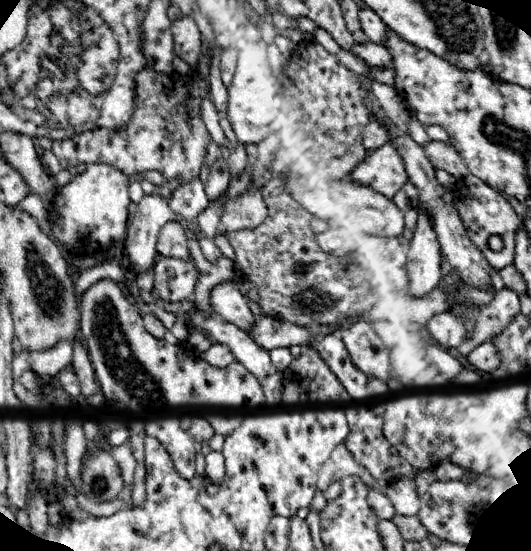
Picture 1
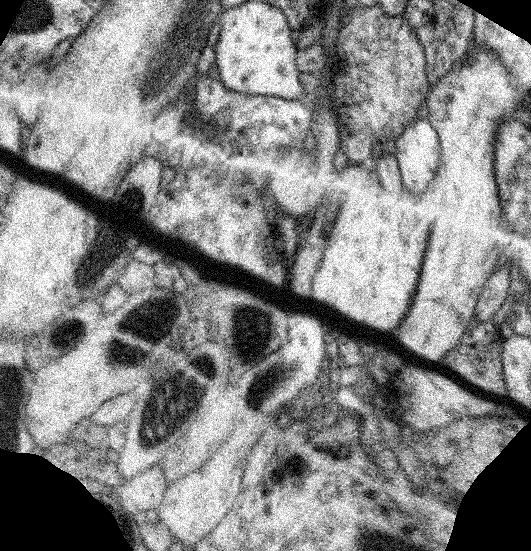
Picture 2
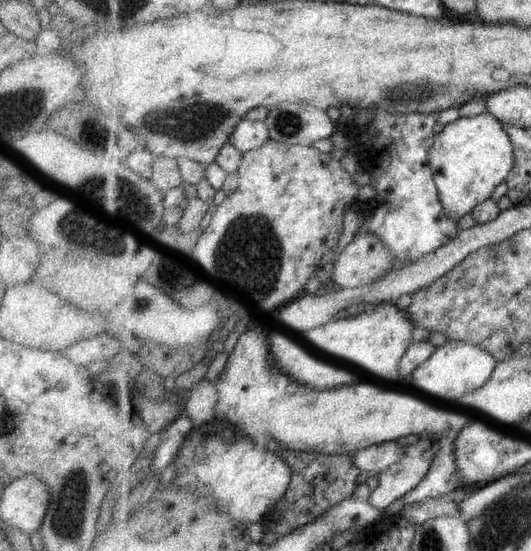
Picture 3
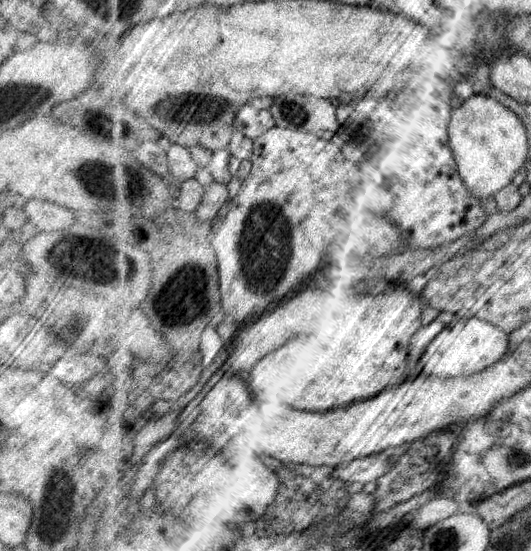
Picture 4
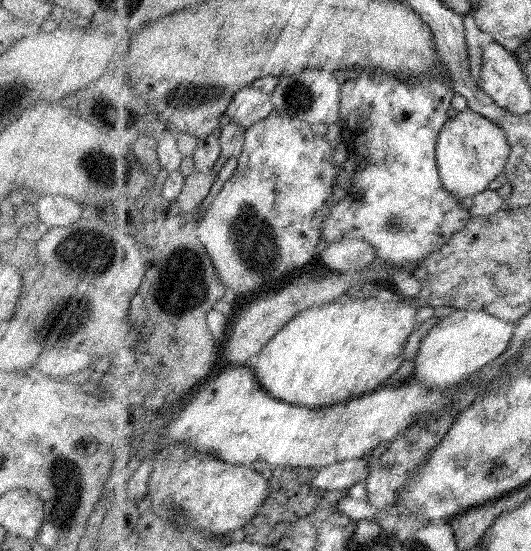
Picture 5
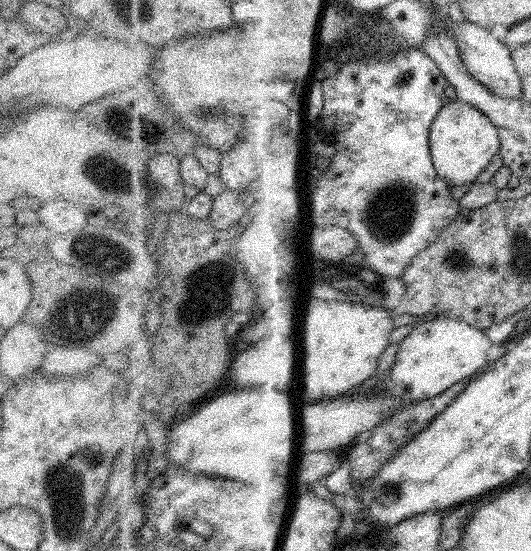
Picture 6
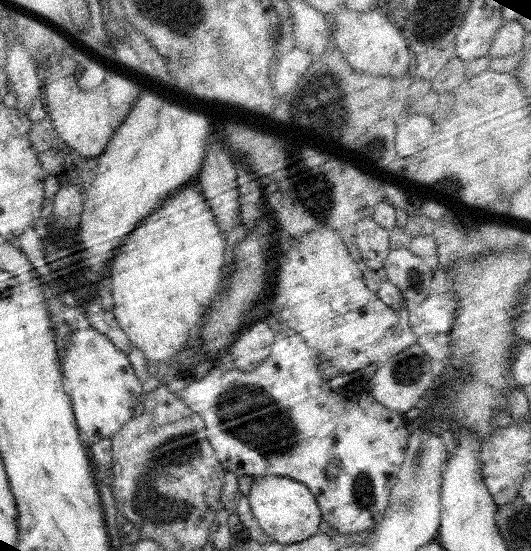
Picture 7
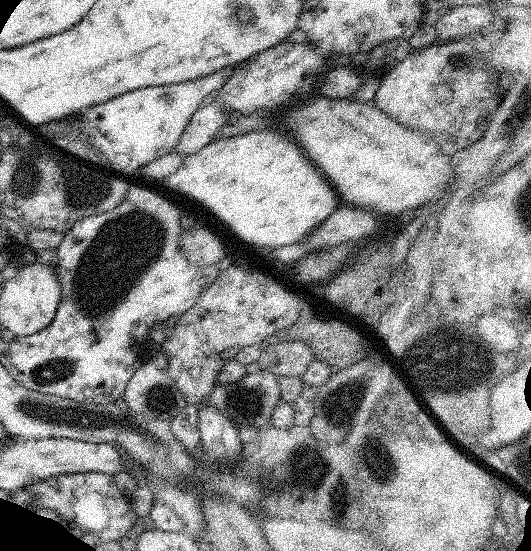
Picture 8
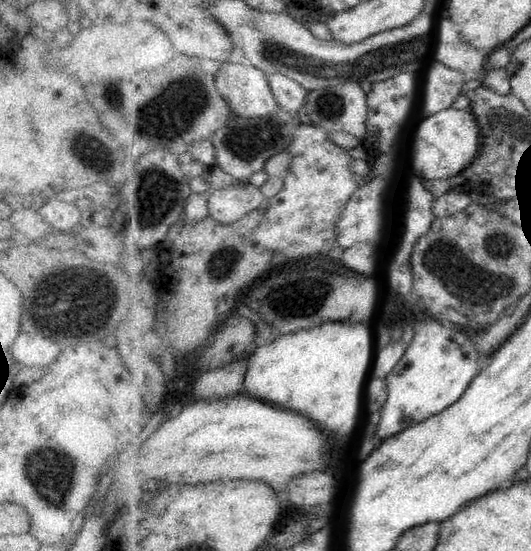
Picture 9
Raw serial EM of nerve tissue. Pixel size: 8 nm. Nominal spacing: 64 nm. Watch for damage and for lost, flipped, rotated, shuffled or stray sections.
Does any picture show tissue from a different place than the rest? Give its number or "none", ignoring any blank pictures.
1

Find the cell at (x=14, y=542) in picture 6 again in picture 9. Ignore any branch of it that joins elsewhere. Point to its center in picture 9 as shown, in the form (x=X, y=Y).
(x=3, y=520)

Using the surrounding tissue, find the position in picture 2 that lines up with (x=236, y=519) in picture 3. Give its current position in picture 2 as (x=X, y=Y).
(x=491, y=419)

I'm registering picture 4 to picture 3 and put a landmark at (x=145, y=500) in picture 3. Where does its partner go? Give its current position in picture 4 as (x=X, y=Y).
(x=135, y=508)

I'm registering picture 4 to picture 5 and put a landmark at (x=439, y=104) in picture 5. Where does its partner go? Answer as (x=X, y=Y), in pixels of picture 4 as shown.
(x=443, y=91)

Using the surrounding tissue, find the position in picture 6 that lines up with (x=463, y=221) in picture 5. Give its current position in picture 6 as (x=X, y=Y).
(x=454, y=215)

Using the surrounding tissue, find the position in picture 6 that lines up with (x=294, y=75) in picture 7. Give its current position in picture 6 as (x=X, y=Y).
(x=57, y=354)

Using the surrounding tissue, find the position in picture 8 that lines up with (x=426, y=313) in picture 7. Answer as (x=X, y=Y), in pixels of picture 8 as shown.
(x=216, y=414)

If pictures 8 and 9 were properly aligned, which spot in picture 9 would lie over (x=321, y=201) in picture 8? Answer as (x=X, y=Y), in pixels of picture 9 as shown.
(x=268, y=383)

